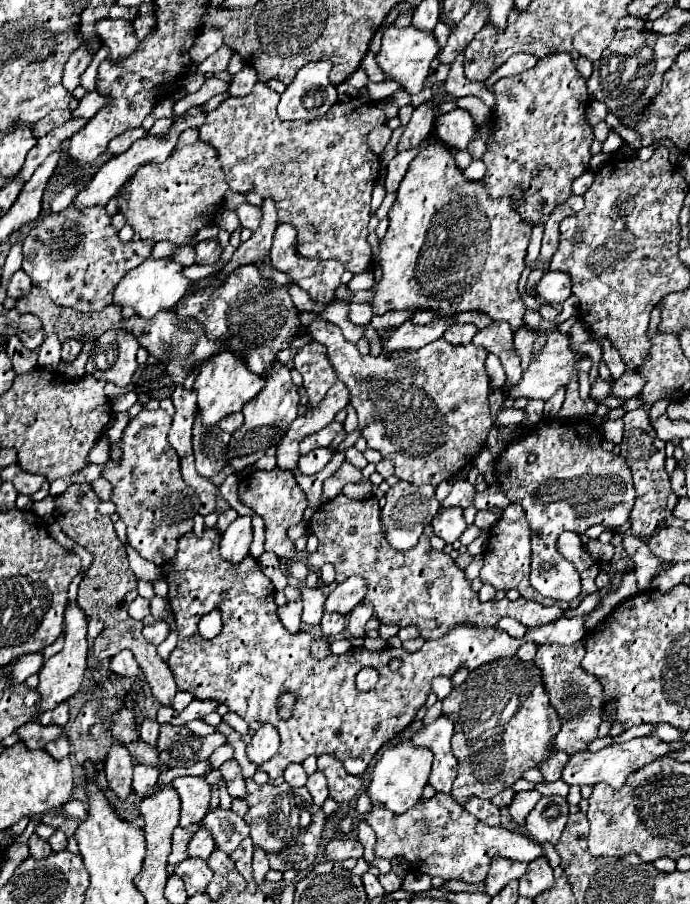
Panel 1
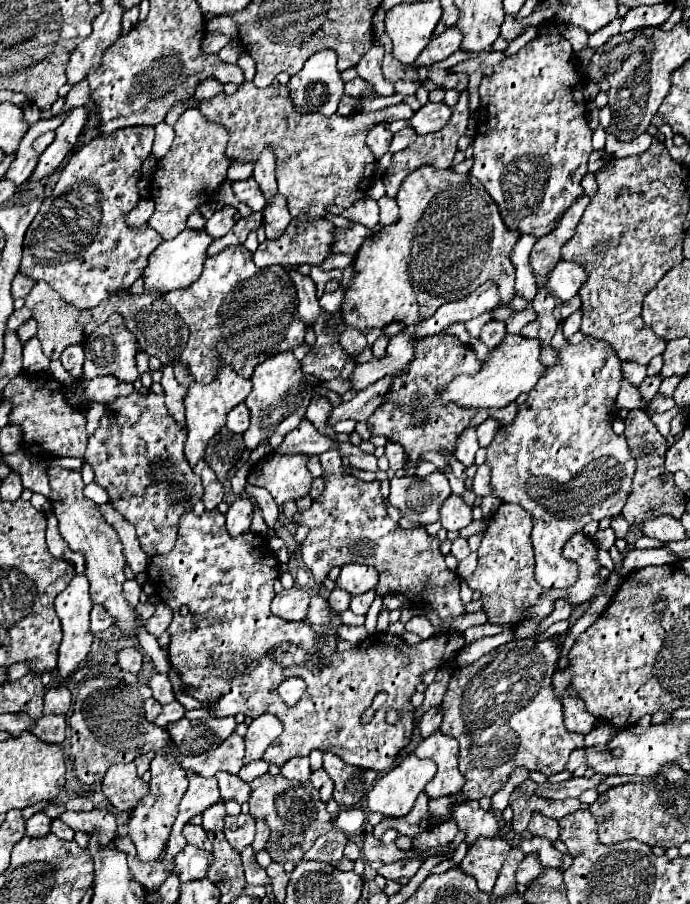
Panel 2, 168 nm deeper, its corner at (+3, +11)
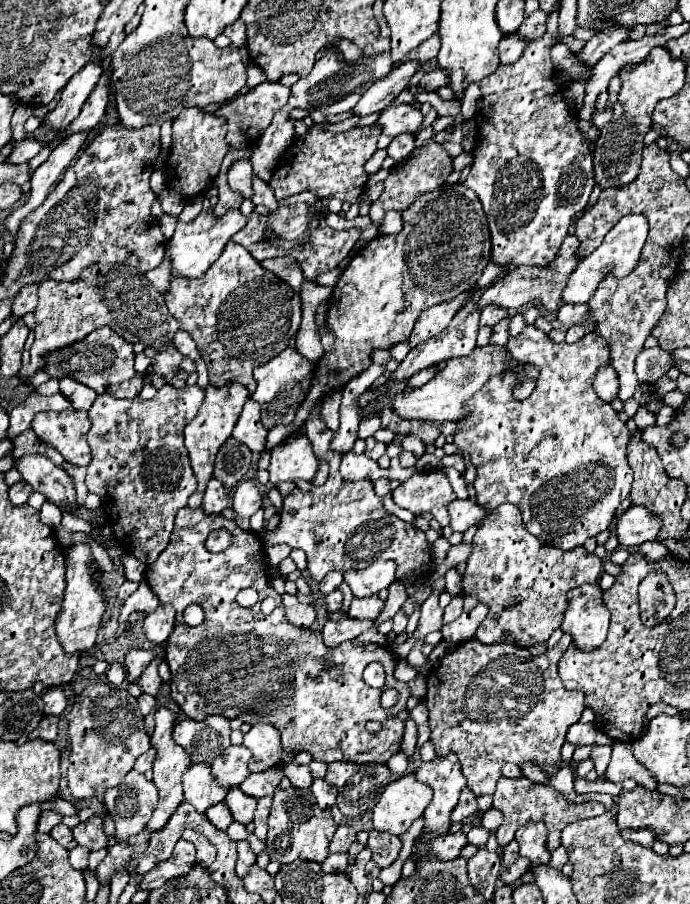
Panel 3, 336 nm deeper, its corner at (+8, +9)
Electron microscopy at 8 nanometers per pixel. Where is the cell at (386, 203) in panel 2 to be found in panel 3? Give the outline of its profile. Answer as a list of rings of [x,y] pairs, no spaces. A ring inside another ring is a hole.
[[[386,212],[382,218],[382,224],[378,228],[380,232],[400,232],[402,230],[402,216],[400,212]]]

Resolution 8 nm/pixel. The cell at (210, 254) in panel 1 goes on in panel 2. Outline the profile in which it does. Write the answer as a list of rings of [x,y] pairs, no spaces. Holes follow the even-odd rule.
[[[221,206],[221,208],[207,220],[205,230],[207,230],[213,238],[221,238],[221,236],[225,236],[225,234],[233,228],[233,224],[235,224],[233,216],[235,216],[235,208],[233,208],[233,206]]]

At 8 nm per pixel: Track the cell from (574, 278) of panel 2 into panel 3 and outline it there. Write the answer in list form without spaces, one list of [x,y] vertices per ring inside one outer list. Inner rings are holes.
[[[630,214],[624,216],[604,238],[604,242],[584,260],[580,260],[580,264],[576,266],[576,270],[568,276],[568,284],[562,290],[562,302],[566,304],[578,304],[578,302],[588,302],[588,298],[592,296],[592,292],[598,288],[598,282],[608,274],[614,272],[616,276],[626,276],[638,262],[640,258],[640,250],[646,242],[648,236],[648,220],[642,214]]]

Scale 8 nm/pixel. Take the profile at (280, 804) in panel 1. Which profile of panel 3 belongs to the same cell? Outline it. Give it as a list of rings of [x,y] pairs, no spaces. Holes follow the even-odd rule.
[[[276,788],[272,794],[272,808],[268,816],[268,838],[266,850],[272,862],[288,864],[298,858],[322,862],[328,856],[328,842],[336,832],[336,822],[332,820],[330,810],[320,810],[314,804],[314,796],[306,788]]]

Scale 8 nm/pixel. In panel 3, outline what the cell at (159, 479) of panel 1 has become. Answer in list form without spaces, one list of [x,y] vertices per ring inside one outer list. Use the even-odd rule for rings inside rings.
[[[166,384],[156,392],[152,400],[142,400],[138,396],[134,400],[118,400],[110,394],[96,396],[88,412],[92,422],[92,428],[88,432],[92,460],[86,472],[86,486],[90,492],[102,498],[102,508],[108,510],[112,532],[120,548],[126,554],[134,554],[146,566],[152,564],[166,548],[174,528],[176,512],[188,504],[188,498],[196,490],[196,480],[184,446],[184,426],[198,414],[202,400],[204,390],[198,386],[174,388]]]

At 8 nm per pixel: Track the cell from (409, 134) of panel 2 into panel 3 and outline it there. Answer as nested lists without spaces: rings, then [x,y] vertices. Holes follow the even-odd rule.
[[[402,134],[402,136],[396,136],[390,146],[388,146],[388,156],[392,156],[396,162],[406,158],[412,150],[414,150],[414,142],[416,142],[416,136],[414,134]]]

